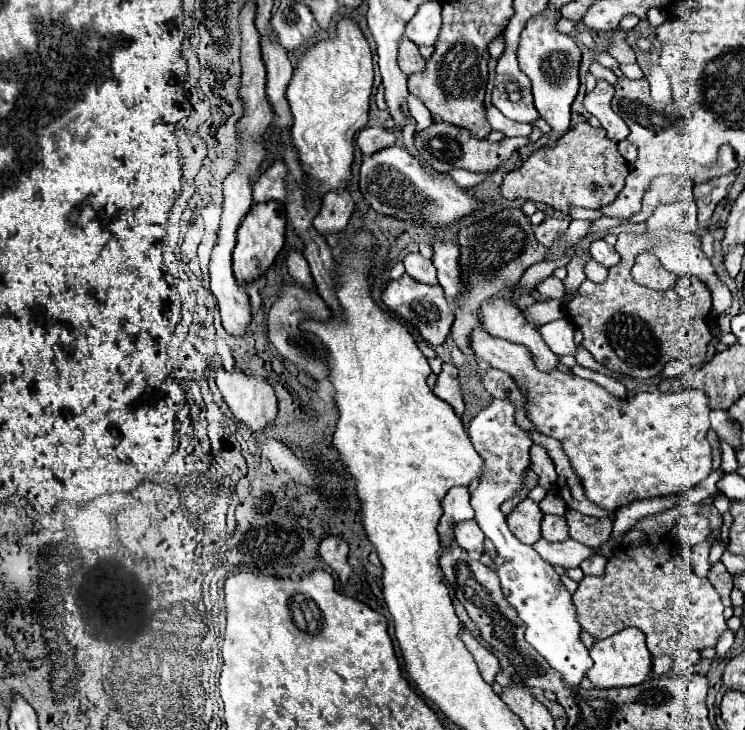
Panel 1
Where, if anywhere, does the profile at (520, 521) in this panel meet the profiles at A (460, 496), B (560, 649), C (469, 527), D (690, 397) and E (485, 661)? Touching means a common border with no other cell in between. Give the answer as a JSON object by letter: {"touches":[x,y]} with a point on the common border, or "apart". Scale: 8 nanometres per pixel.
{"A":"apart","B":{"touches":[514,534]},"C":"apart","D":"apart","E":"apart"}

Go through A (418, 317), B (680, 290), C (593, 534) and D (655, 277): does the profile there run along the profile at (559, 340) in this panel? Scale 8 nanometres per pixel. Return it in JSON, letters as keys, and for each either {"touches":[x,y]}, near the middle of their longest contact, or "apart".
{"A":"apart","B":{"touches":[570,322]},"C":"apart","D":"apart"}

